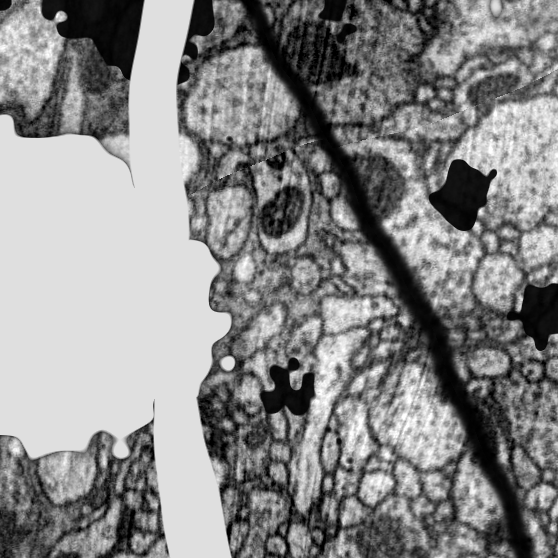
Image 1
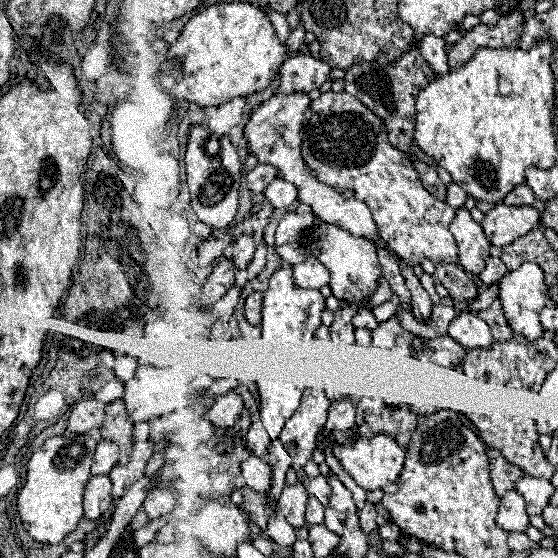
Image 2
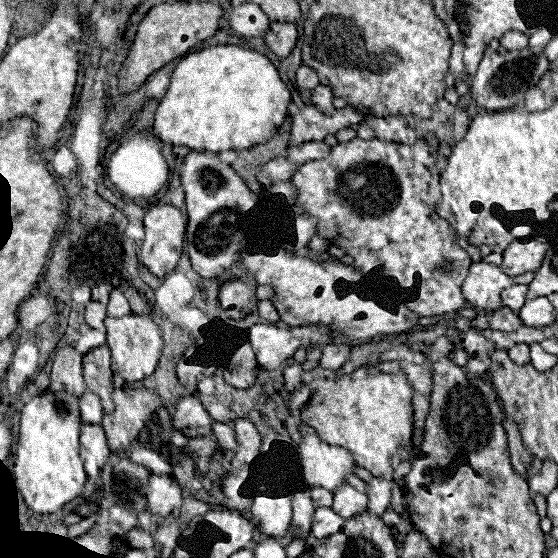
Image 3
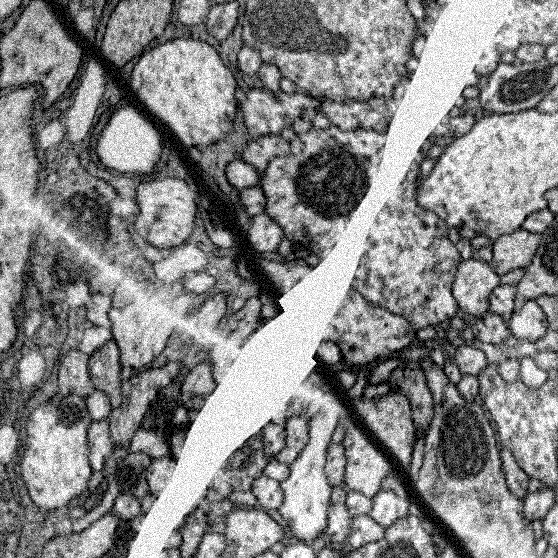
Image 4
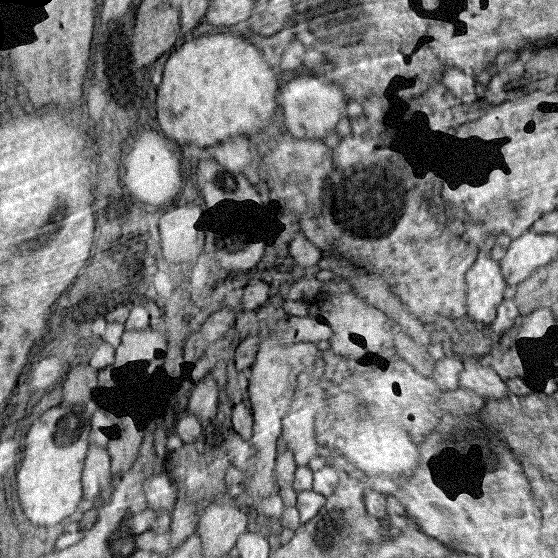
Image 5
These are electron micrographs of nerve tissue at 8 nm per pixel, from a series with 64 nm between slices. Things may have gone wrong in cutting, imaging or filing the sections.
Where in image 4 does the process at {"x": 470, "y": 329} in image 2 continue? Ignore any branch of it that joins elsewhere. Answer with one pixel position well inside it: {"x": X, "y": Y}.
{"x": 469, "y": 360}

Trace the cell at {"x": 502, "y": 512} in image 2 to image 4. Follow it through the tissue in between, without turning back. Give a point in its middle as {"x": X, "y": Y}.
{"x": 536, "y": 506}

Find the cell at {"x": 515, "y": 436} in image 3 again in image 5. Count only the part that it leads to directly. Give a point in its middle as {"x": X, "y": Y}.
{"x": 543, "y": 489}

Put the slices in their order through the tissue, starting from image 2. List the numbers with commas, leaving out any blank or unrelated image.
2, 5, 1, 4, 3

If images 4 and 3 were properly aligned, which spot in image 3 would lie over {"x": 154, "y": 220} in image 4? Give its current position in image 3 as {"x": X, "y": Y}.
{"x": 153, "y": 245}

